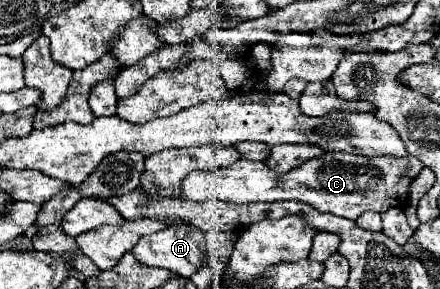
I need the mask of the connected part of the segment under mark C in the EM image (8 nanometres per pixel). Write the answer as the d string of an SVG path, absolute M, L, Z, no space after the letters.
M327 152L319 158L311 158L303 162L301 166L289 170L287 174L271 172L263 162L249 162L249 160L237 160L235 164L211 172L191 172L187 178L183 178L181 184L181 200L193 200L193 202L205 202L205 200L225 200L233 204L253 204L253 202L277 202L277 200L299 200L309 206L313 206L319 212L331 212L335 216L343 216L349 220L357 220L363 212L385 212L391 206L403 208L407 204L409 184L413 178L421 172L423 164L415 156L405 156L401 160L391 156L381 156L379 160L371 160L357 154L343 154L343 152Z

